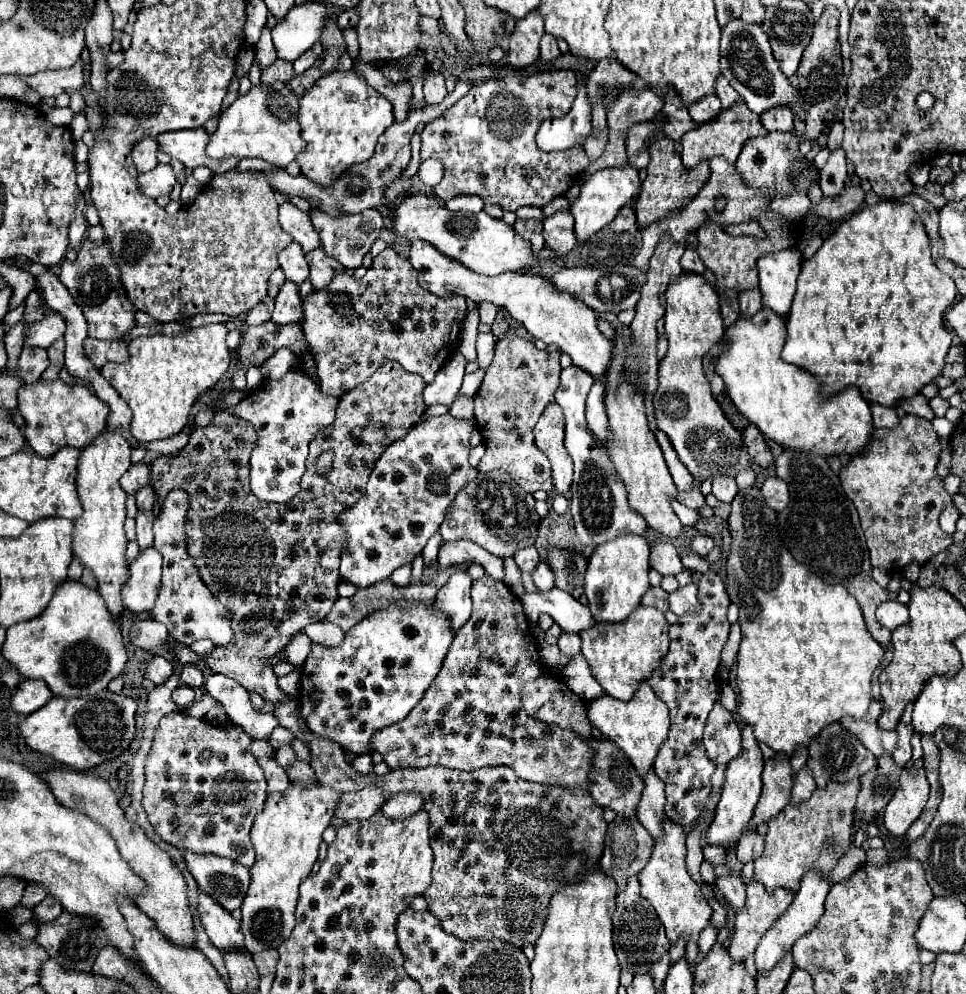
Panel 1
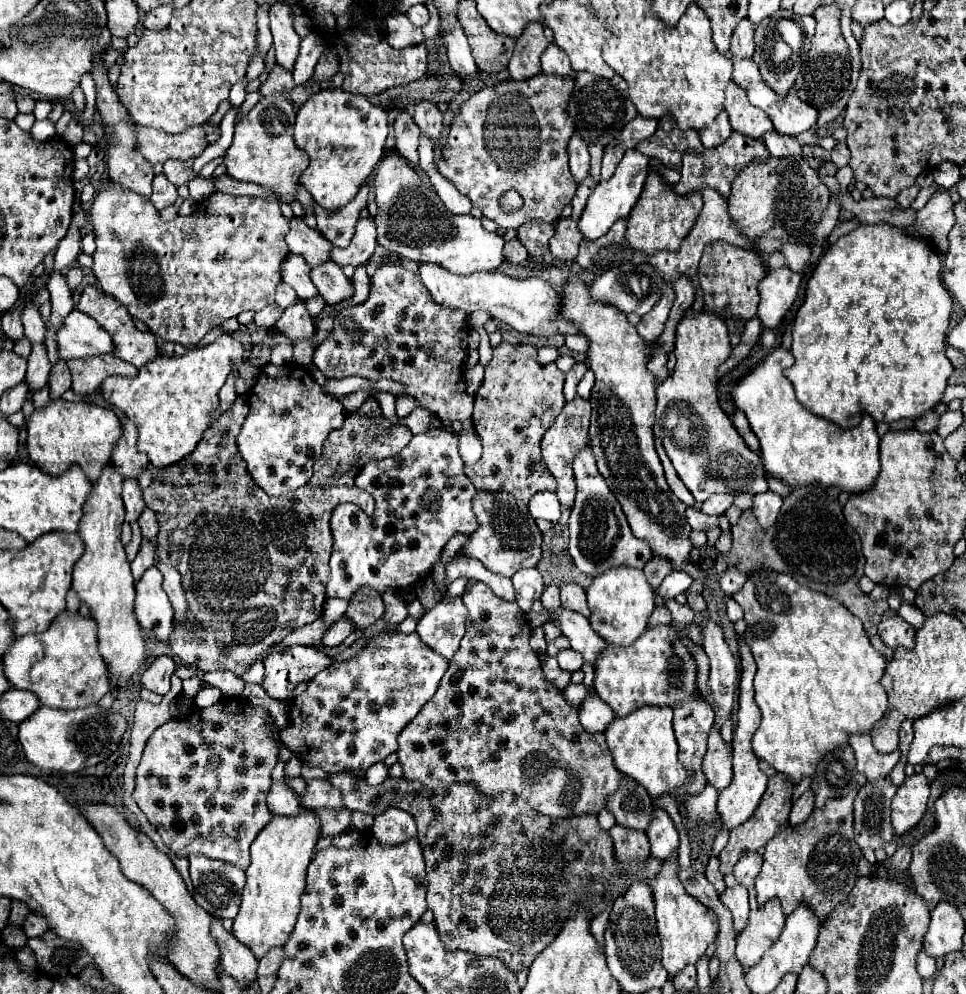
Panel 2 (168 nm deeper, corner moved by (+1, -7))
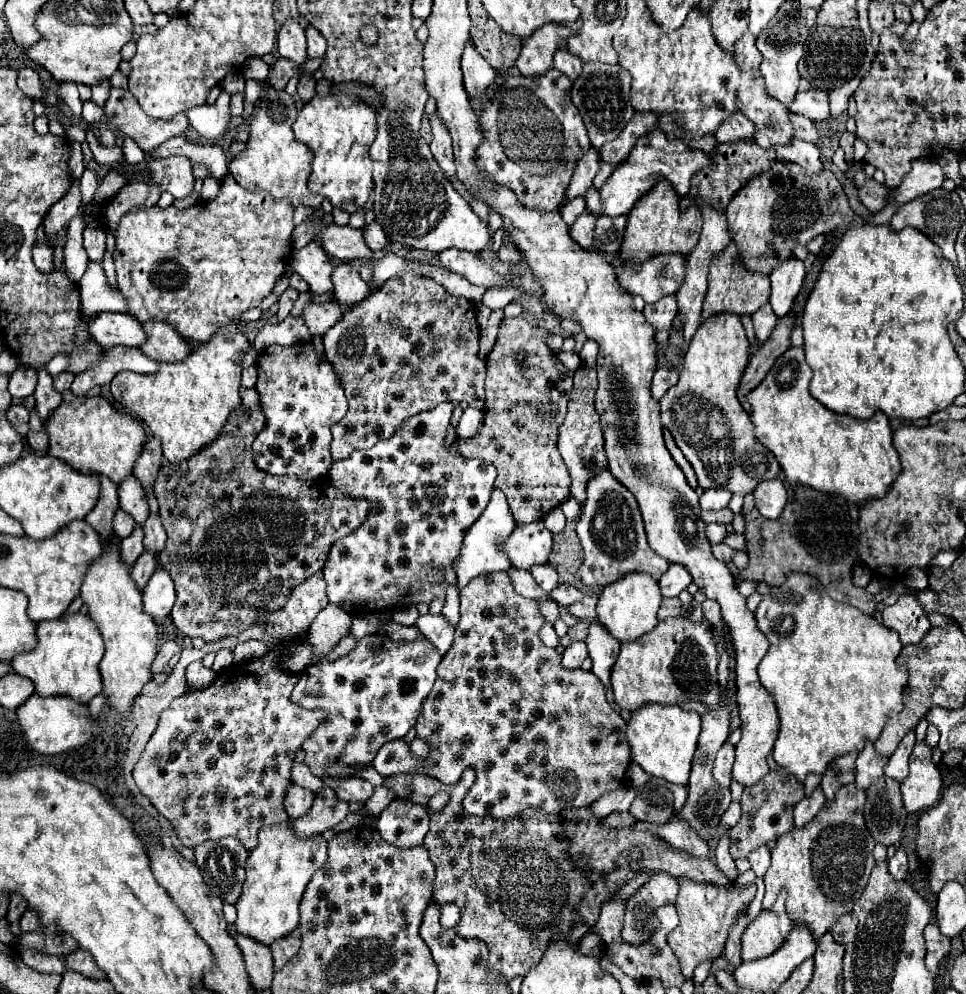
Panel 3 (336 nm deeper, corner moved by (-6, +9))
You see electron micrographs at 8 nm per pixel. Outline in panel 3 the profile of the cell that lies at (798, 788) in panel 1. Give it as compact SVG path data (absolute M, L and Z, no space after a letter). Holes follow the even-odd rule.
M817 788L811 796L803 798L795 806L795 828L801 828L807 822L811 822L815 818L815 814L823 808L823 804L825 804L825 794L823 794L821 788Z

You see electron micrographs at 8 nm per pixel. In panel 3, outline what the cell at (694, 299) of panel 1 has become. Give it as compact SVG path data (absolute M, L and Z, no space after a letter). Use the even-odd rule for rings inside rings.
M721 314L721 316L713 316L713 320L703 322L695 332L689 344L689 350L683 358L683 372L679 374L679 382L673 388L669 388L669 392L659 402L663 426L673 434L673 440L677 442L685 458L691 462L697 474L699 486L705 490L727 488L733 494L749 494L755 490L755 486L761 480L777 478L781 470L775 456L755 438L749 414L743 410L743 406L737 400L737 388L749 364L749 348L751 344L737 316Z

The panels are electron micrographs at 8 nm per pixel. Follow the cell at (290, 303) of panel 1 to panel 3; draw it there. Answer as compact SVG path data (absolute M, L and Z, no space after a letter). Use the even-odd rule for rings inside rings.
M335 300L325 302L325 304L309 302L303 310L303 320L305 320L311 336L323 336L331 326L337 324L341 314L343 314L341 306Z

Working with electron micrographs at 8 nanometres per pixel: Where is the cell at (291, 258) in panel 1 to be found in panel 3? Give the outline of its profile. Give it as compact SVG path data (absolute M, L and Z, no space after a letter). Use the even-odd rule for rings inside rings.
M309 242L303 250L293 252L291 258L291 268L305 278L305 282L309 284L309 290L317 296L333 292L333 282L331 282L331 274L333 274L333 264L327 258L325 250L321 246L317 246L315 242Z

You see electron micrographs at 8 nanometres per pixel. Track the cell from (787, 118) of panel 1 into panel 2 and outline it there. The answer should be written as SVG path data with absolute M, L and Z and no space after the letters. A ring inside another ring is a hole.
M768 132L764 136L764 142L768 146L768 152L776 158L784 158L784 156L800 156L802 148L800 144L794 140L794 136L788 134L780 134L780 132Z

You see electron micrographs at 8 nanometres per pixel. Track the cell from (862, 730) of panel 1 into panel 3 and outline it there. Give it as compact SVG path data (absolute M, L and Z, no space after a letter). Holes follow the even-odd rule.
M865 742L865 748L857 756L857 768L855 768L855 784L861 790L867 790L873 782L877 782L883 776L883 768L889 758L877 756L873 742Z

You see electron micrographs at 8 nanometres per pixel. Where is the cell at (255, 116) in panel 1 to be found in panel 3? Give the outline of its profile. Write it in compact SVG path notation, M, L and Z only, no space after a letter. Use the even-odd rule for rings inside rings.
M267 86L253 112L247 146L239 156L235 156L229 162L229 174L243 188L253 188L257 192L269 192L275 200L287 198L289 204L293 204L293 208L305 206L305 208L319 210L323 198L315 196L307 188L307 178L311 172L313 156L309 148L297 142L293 136L295 118L297 118L297 108L293 104L293 98L285 90L275 90L273 86Z

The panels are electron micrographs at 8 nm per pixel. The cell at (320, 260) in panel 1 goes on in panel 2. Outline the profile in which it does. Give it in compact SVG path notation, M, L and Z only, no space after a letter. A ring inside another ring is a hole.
M326 262L312 270L312 282L318 288L318 294L326 300L326 304L338 304L342 300L352 298L354 288L338 264Z

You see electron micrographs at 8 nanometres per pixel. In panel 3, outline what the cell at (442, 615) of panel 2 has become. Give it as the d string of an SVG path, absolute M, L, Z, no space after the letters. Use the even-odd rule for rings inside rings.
M431 614L419 616L419 620L417 620L415 626L417 626L417 628L421 630L421 634L437 648L437 652L445 654L445 652L451 648L455 628L449 626L441 614L439 614L439 616L431 616Z

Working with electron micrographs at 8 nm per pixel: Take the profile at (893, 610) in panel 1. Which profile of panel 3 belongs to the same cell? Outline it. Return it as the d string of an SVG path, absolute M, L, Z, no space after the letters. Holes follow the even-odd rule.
M899 596L893 606L883 608L883 626L895 630L903 646L917 644L931 628L929 618L915 596Z

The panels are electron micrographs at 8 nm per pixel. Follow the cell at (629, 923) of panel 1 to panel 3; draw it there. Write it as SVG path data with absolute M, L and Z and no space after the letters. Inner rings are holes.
M665 872L651 874L651 878L627 902L625 926L621 930L621 936L625 936L623 940L629 944L647 942L653 930L657 928L655 910L663 904L675 904L677 892L679 892L677 878Z

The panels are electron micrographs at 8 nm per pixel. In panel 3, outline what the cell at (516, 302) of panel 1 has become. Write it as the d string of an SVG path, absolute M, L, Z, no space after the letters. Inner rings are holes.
M447 248L445 252L439 254L441 266L445 266L447 270L465 276L469 282L477 284L477 286L501 286L507 278L497 274L491 266L487 266L485 262L479 260L479 256L475 252L465 252L465 250L453 250Z

